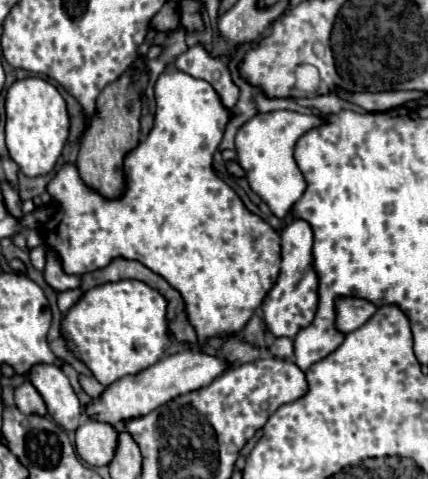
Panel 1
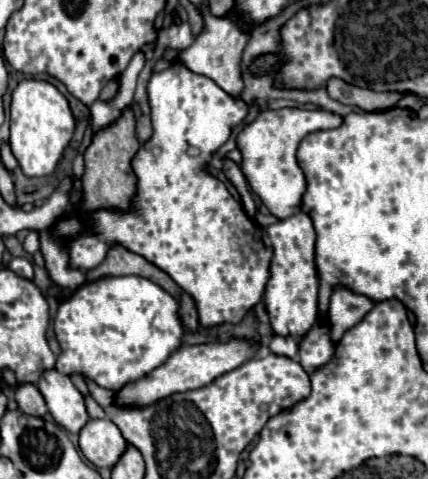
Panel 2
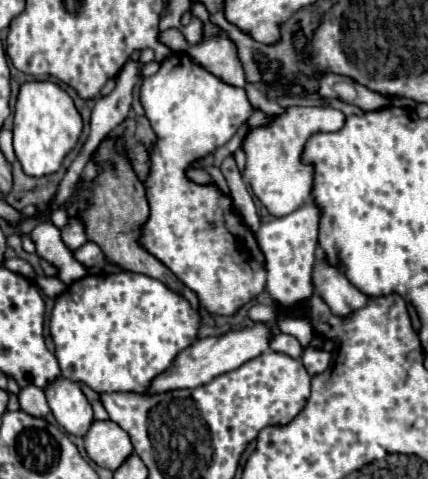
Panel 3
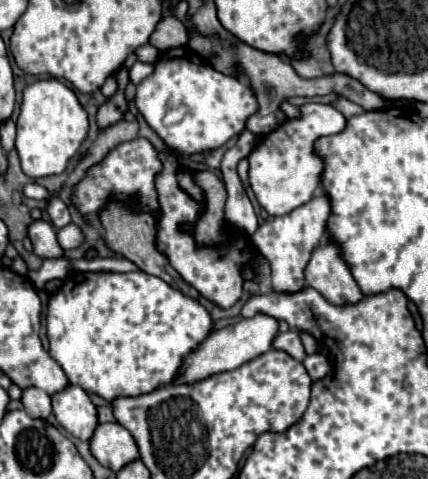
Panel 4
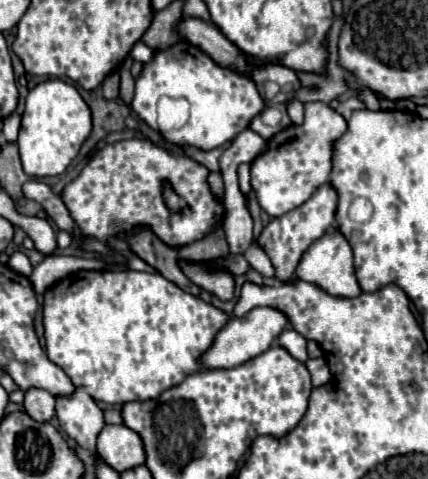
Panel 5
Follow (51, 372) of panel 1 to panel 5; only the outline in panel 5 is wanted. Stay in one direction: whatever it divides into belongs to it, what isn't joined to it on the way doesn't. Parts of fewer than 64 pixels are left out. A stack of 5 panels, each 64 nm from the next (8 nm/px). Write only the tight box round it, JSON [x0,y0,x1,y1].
[56,388,104,452]

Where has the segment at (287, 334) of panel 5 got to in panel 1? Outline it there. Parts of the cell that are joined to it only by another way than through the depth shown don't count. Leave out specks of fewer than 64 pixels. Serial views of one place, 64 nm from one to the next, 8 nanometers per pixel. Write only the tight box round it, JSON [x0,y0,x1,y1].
[270,338,294,360]

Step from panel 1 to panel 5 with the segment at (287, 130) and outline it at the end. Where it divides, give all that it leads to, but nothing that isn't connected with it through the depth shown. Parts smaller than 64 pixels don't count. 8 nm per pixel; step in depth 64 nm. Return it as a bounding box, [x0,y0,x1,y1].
[252,102,346,216]

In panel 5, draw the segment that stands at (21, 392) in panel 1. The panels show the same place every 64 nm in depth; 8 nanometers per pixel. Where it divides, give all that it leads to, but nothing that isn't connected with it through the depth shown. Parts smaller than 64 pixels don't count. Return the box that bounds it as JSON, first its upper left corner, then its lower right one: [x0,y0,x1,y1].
[24,388,56,422]

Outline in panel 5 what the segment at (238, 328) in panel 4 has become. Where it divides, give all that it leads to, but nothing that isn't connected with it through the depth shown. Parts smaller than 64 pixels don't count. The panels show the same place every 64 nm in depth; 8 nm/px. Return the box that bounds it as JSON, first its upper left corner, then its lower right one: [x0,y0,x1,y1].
[200,308,286,370]

